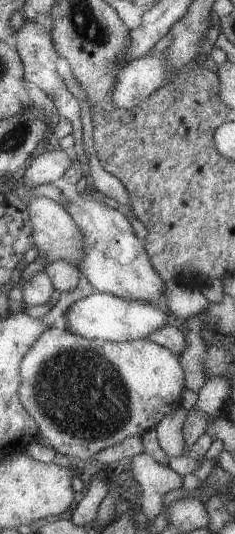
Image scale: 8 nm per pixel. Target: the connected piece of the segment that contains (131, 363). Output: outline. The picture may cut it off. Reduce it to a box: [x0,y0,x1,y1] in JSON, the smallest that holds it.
[17,325,184,461]

